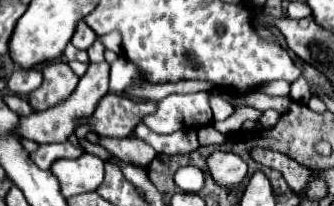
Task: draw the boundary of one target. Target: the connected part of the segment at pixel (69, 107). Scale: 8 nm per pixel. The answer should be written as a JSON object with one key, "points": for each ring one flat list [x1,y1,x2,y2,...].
{"points":[[106,61,90,63,86,75,80,77,78,87,74,89,74,93,64,103,60,103,52,109,28,115,28,117,20,117,20,125,16,129,18,135,22,135,24,139,32,139,36,143,62,143,62,141,66,141,68,135,72,135,76,129,76,119,92,115,98,99,102,99,109,92,109,73,110,64]]}

